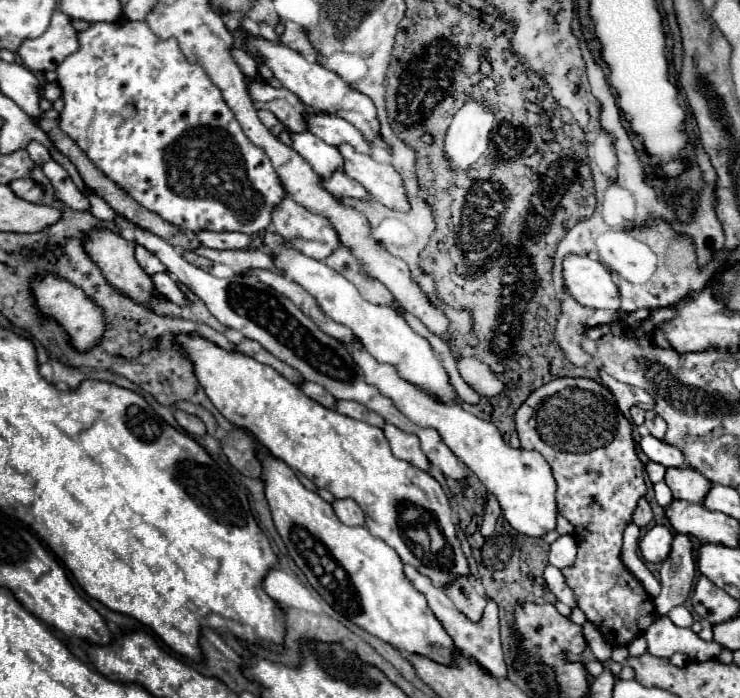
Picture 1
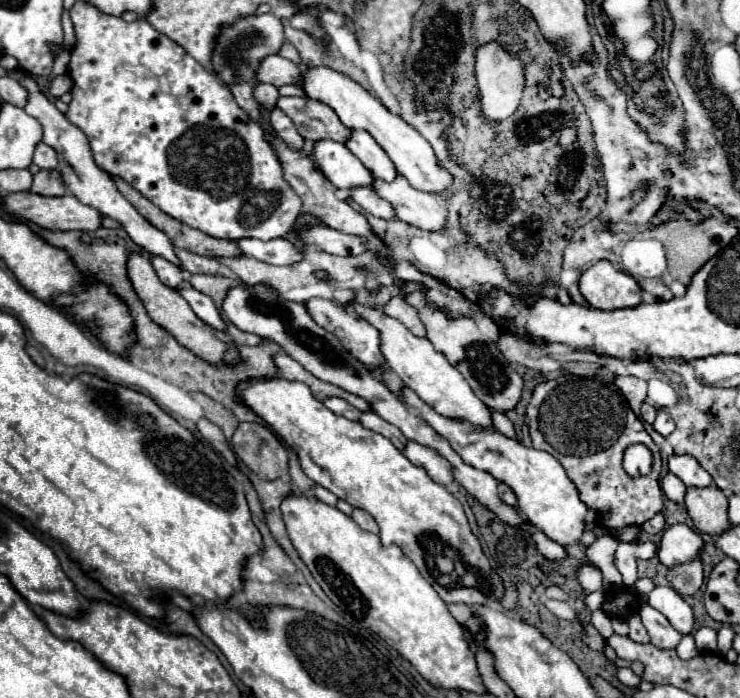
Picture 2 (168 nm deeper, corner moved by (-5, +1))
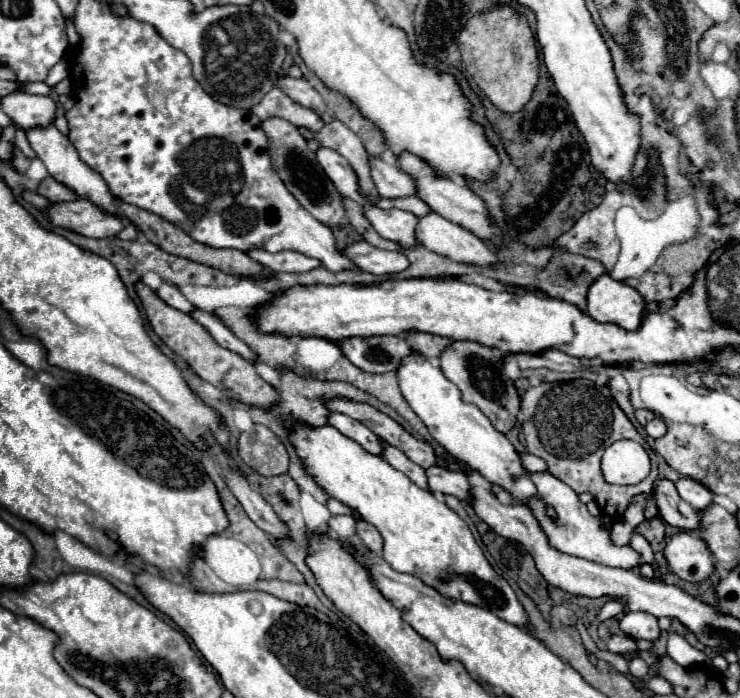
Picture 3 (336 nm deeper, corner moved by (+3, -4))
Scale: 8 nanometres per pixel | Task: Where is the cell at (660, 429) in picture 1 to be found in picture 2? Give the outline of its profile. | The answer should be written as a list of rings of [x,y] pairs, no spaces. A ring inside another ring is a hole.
[[[658,409],[658,417],[656,417],[656,421],[654,421],[654,429],[656,429],[662,437],[668,437],[668,435],[676,429],[676,425],[674,425],[674,421],[672,421],[672,417],[668,415],[666,409]]]

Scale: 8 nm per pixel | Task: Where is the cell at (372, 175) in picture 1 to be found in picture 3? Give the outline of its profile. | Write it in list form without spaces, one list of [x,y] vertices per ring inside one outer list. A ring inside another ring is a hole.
[[[428,212],[424,218],[418,218],[416,240],[428,250],[456,262],[478,266],[496,264],[496,254],[478,236],[450,220],[444,220],[436,212]]]

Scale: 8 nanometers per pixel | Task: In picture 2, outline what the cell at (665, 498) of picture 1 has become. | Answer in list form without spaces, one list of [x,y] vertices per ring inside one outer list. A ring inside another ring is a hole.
[[[700,559],[692,563],[670,567],[668,581],[680,595],[694,595],[702,587],[702,581],[704,581]]]

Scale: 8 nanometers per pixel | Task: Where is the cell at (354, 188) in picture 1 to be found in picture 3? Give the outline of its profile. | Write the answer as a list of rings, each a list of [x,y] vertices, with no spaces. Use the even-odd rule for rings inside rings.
[[[364,206],[364,216],[374,226],[374,230],[388,240],[398,242],[404,248],[410,248],[416,244],[414,228],[416,228],[416,216],[404,210],[380,210],[376,206]]]

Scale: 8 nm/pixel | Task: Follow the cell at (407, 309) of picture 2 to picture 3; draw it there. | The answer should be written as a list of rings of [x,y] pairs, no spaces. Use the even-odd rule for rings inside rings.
[[[404,332],[404,338],[412,344],[412,348],[416,352],[420,352],[426,358],[436,358],[440,356],[442,348],[446,348],[450,344],[450,340],[442,338],[442,336],[434,336],[434,334],[426,334],[426,332]]]

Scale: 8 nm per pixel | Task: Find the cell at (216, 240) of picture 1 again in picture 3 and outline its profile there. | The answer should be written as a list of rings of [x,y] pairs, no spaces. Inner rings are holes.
[[[254,248],[248,252],[248,256],[256,262],[260,262],[270,272],[308,272],[308,270],[320,266],[318,260],[312,260],[294,250],[282,250],[276,254],[270,254],[260,248]]]

